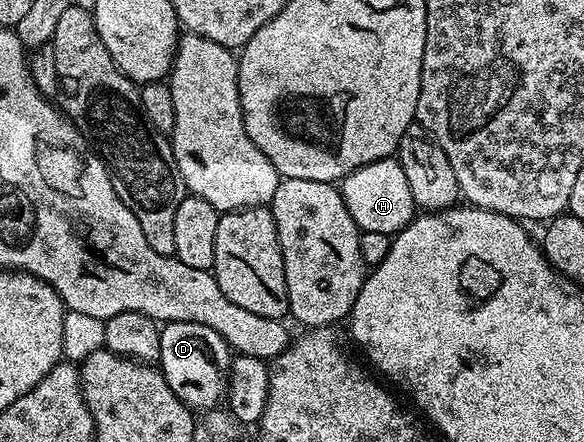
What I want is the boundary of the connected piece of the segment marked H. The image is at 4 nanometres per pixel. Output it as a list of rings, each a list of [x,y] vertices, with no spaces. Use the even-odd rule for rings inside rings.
[[[394,156],[357,167],[357,171],[343,178],[341,192],[345,207],[349,207],[349,215],[353,215],[353,223],[361,231],[381,231],[394,235],[400,233],[417,215],[413,191],[409,191],[405,171],[401,171],[401,163]]]

